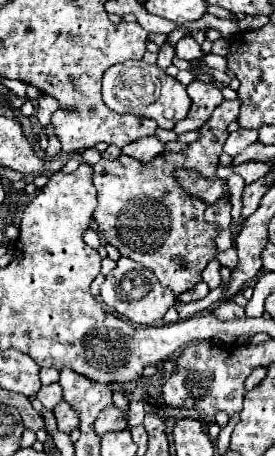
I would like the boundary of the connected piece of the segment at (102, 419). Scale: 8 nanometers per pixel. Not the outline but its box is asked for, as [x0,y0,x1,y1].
[92,406,128,436]

